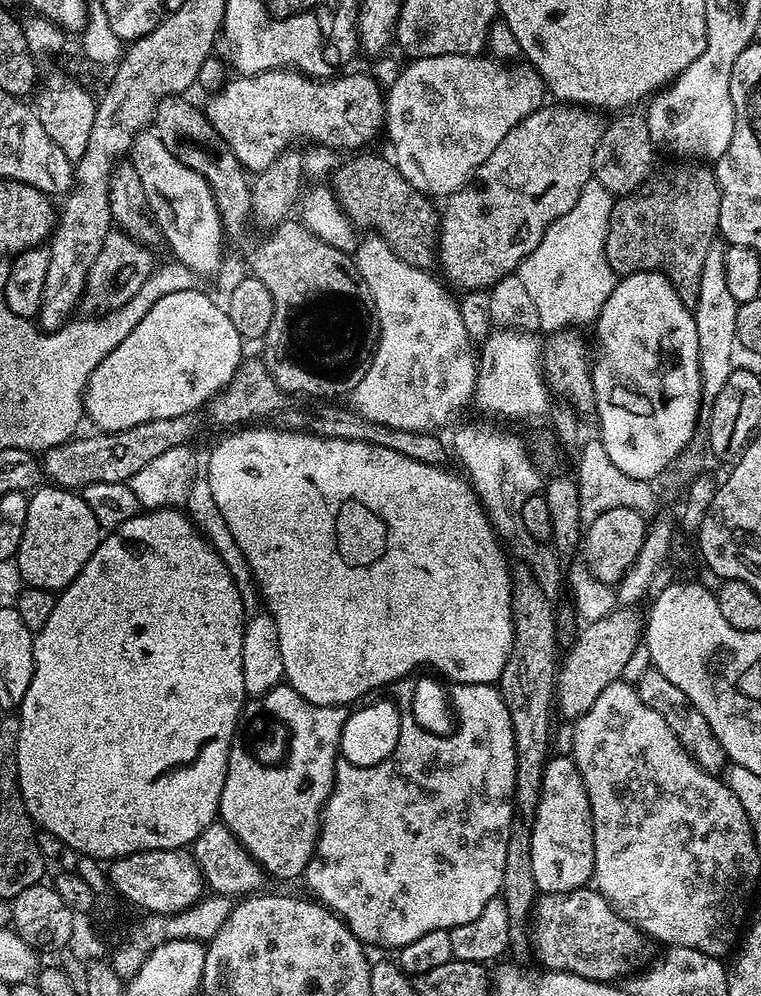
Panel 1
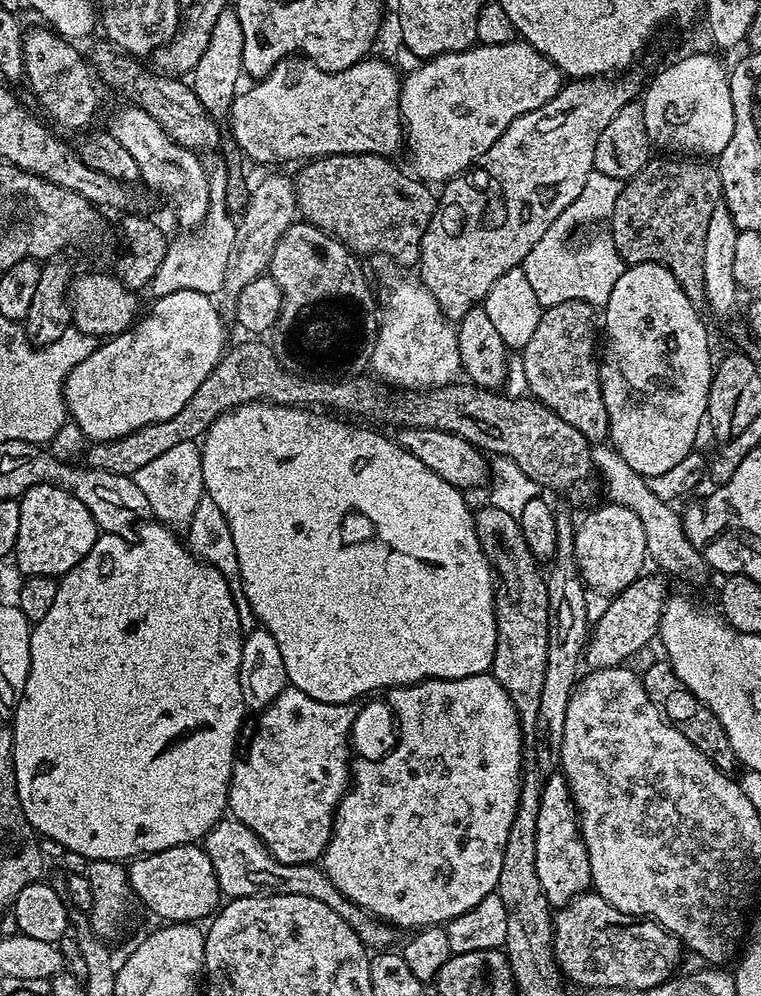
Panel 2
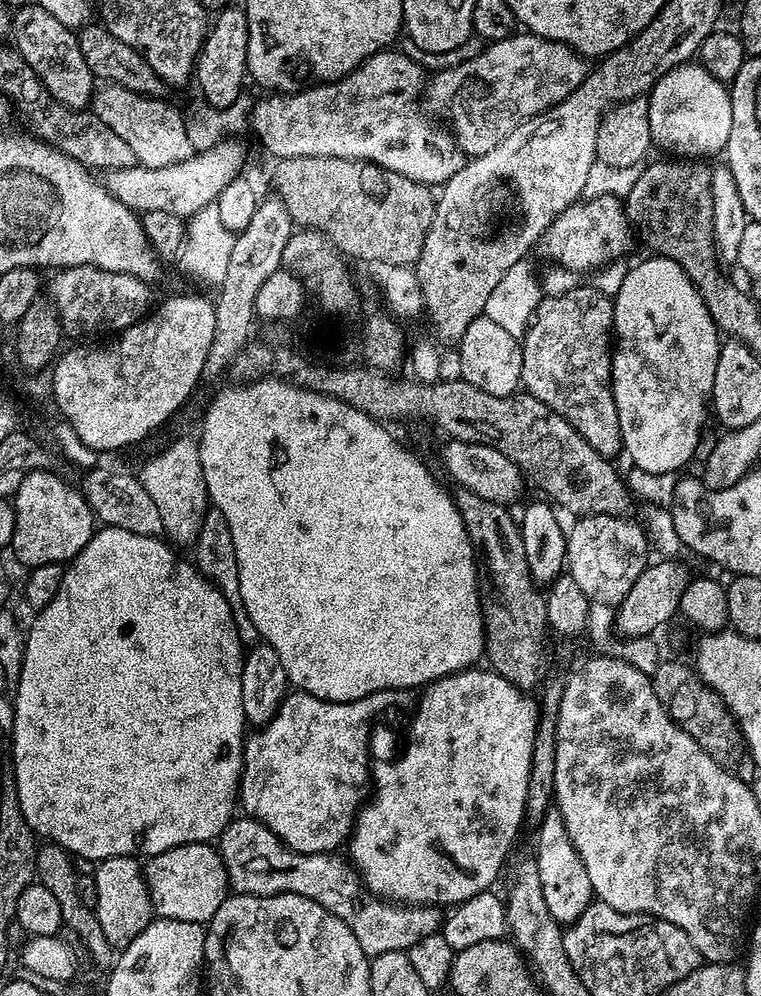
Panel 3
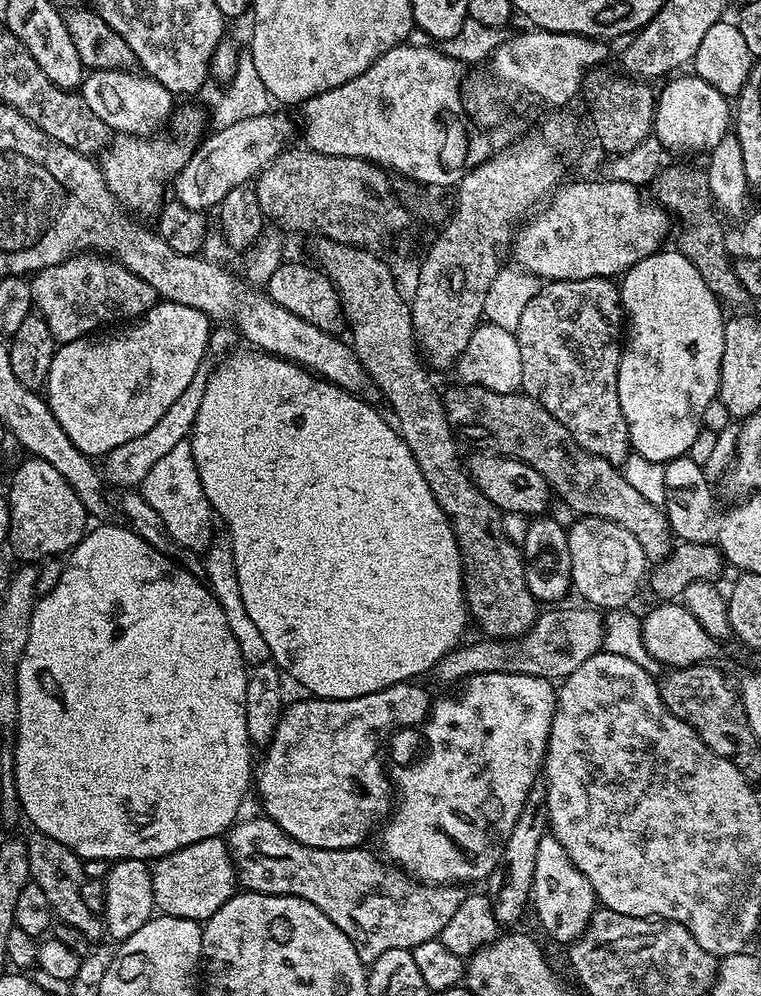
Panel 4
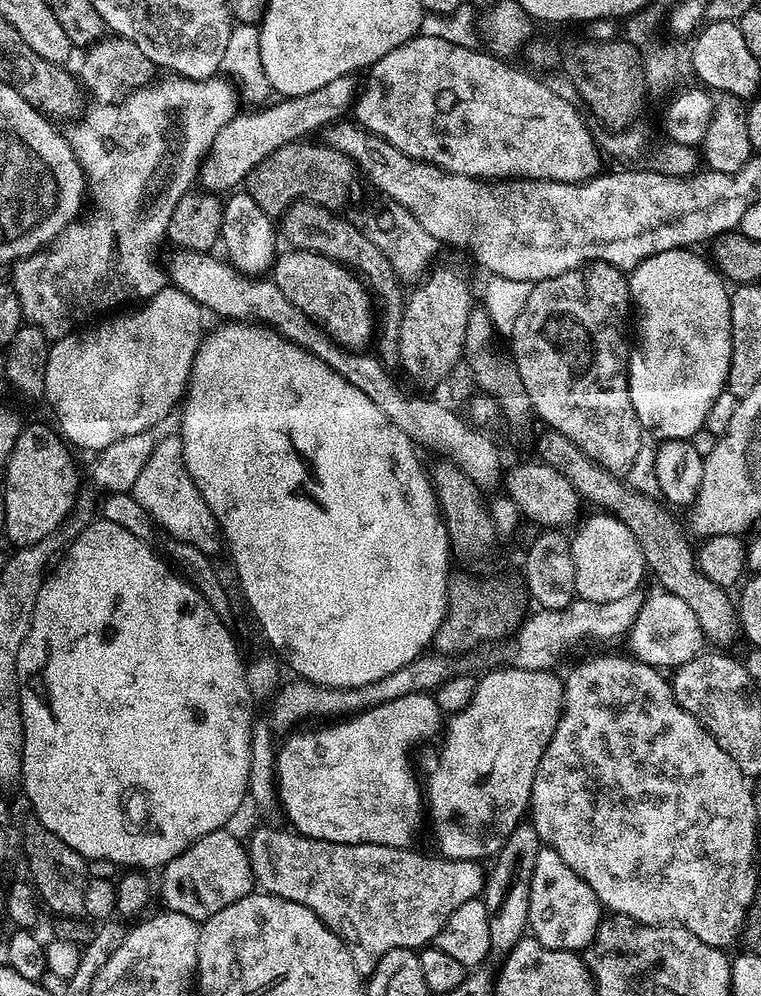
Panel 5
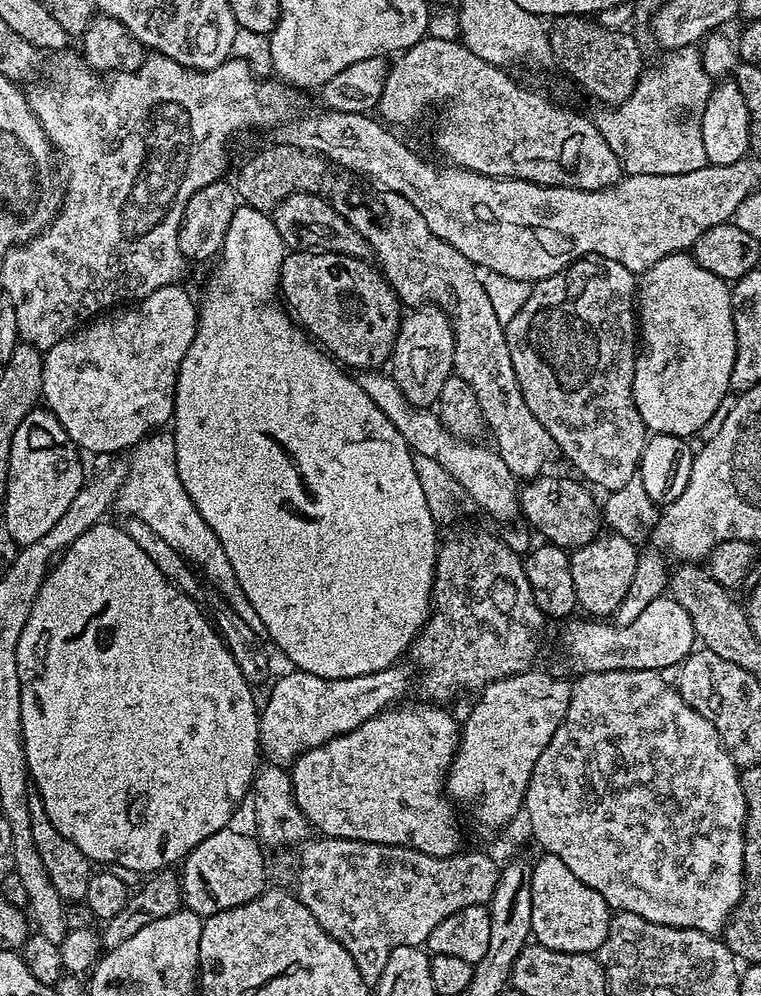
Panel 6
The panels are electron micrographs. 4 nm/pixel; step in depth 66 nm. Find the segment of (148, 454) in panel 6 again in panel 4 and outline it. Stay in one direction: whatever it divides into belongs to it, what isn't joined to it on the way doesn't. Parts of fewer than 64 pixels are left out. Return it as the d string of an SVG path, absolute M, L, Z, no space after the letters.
M191 439L178 442L178 446L174 446L163 458L154 462L150 474L146 474L144 479L142 493L146 502L158 510L159 517L166 522L170 534L182 547L191 548L199 554L210 547L214 537L214 513L206 498L206 490L202 490L202 478L198 478Z

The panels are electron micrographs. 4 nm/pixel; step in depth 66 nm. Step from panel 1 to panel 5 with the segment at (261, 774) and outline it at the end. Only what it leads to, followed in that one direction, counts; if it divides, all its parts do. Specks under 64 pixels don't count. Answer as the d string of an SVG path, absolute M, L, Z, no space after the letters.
M411 692L410 694L402 694L402 698L394 698L390 702L382 702L381 704L376 704L372 708L365 708L363 711L358 711L353 715L349 715L347 718L337 719L335 722L325 723L323 726L325 728L308 728L305 732L298 732L299 730L293 731L291 734L293 736L288 736L284 740L284 745L279 745L276 748L276 758L274 761L274 767L276 770L276 794L278 797L279 807L282 809L284 807L284 812L288 815L288 820L293 829L299 832L301 836L309 836L310 838L314 838L315 840L321 840L322 842L338 842L339 844L381 844L382 846L394 846L395 848L406 848L409 847L413 842L412 839L416 836L416 823L419 822L420 816L422 820L422 784L416 781L416 776L412 773L412 764L408 761L408 751L411 750L415 744L420 744L423 740L428 740L432 735L439 733L442 728L442 716L440 720L440 704L435 700L435 695L426 693L426 692Z

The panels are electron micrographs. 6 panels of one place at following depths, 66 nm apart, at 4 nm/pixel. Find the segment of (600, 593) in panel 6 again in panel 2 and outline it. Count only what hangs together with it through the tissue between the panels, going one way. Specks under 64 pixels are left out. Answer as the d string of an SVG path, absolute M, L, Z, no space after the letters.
M604 502L601 508L586 513L584 521L577 523L574 550L585 585L593 592L605 594L626 590L626 586L633 584L645 571L644 562L649 559L641 519L634 510L611 502Z

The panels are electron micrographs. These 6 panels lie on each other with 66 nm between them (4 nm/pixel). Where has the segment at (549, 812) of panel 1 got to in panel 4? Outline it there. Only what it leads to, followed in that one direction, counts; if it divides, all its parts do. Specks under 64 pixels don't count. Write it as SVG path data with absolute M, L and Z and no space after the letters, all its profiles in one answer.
M549 834L542 838L538 846L538 859L534 861L534 882L530 897L531 907L536 910L536 918L544 927L548 936L553 936L563 946L571 945L586 930L590 918L598 911L598 901L594 894L594 886L570 862L570 854L562 850L562 842Z

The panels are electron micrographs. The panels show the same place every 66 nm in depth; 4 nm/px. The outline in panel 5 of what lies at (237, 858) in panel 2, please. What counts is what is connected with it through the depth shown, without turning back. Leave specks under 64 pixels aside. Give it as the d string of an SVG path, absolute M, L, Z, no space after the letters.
M260 828L246 840L255 887L314 910L348 945L354 966L365 978L390 950L431 945L446 918L465 902L481 899L484 891L486 868L474 860L434 860L411 847L322 842L287 831Z

